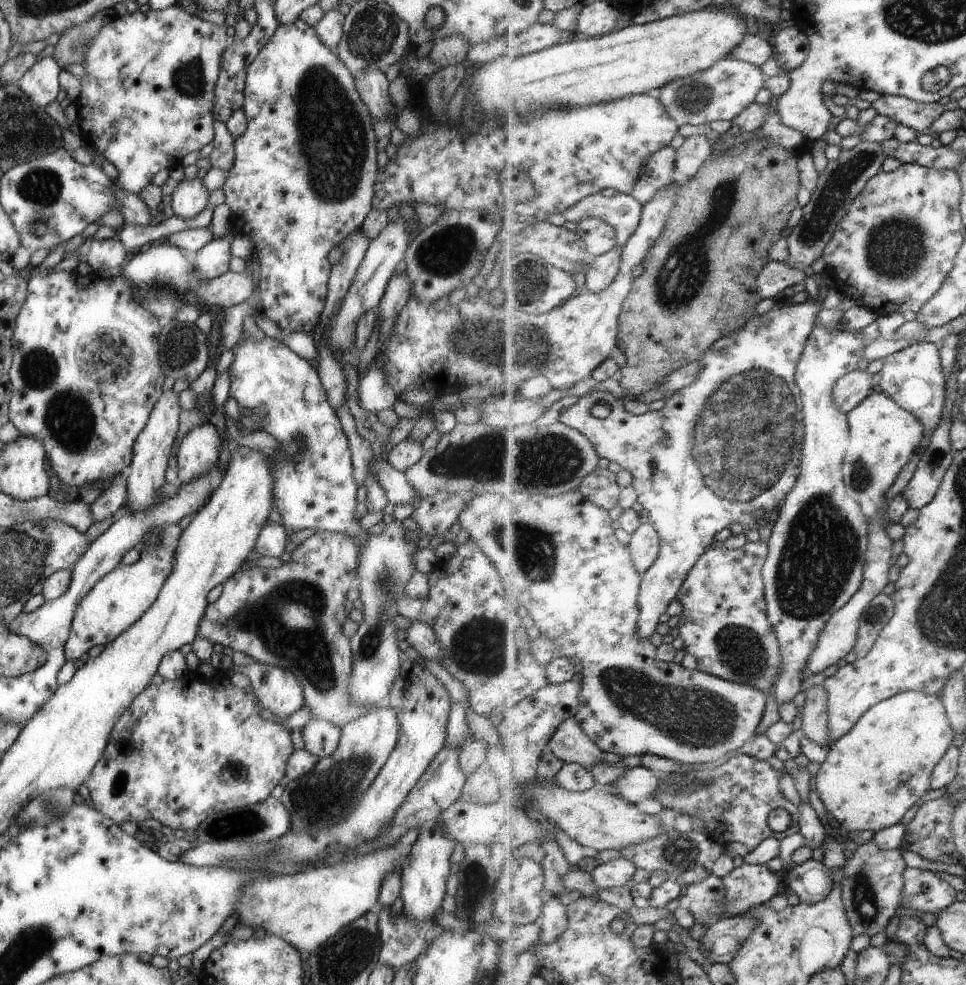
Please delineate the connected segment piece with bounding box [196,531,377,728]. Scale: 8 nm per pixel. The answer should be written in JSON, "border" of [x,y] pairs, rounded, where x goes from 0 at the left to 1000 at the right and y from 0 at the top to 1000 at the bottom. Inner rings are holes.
{"border":[[[328,539],[324,543],[320,544],[317,548],[313,549],[301,560],[301,571],[293,572],[288,577],[283,576],[262,576],[260,578],[252,578],[243,580],[239,585],[236,585],[231,591],[230,600],[227,605],[217,612],[212,614],[210,623],[206,626],[206,631],[203,638],[203,647],[207,649],[215,650],[220,655],[229,655],[230,657],[239,658],[241,662],[252,662],[256,666],[260,666],[262,670],[267,673],[280,674],[281,676],[291,677],[300,680],[312,693],[314,704],[314,715],[318,717],[323,723],[322,730],[334,730],[341,734],[345,734],[348,738],[353,739],[361,732],[371,730],[377,725],[384,723],[390,717],[386,717],[384,714],[364,714],[363,708],[359,705],[360,688],[364,681],[363,674],[363,659],[361,649],[353,643],[353,634],[360,625],[355,616],[355,612],[358,608],[358,601],[366,594],[369,587],[369,562],[371,561],[371,554],[369,550],[360,544],[353,541],[341,540],[341,539]]]}

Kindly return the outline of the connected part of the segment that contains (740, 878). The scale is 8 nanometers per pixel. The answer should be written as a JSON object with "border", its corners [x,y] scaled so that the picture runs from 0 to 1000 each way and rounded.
{"border":[[[773,876],[759,883],[755,889],[749,891],[752,914],[757,920],[757,928],[756,922],[751,920],[747,922],[749,930],[746,933],[767,930],[767,928],[773,927],[786,919],[796,918],[797,914],[806,908],[806,889],[802,886],[802,884],[798,885],[794,878],[776,878]]]}

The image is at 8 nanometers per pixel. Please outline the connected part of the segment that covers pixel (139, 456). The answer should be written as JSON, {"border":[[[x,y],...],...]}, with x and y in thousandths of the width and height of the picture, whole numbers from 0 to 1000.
{"border":[[[177,395],[169,397],[154,417],[146,439],[140,444],[137,451],[137,464],[129,478],[130,505],[134,511],[131,521],[147,519],[167,508],[160,501],[170,489],[169,480],[173,475],[175,457],[183,441],[185,415],[184,401]]]}

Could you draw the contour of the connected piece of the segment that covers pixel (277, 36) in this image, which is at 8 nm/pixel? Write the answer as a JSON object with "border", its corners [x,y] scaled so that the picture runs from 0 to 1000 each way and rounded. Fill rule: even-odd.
{"border":[[[305,19],[302,23],[290,24],[282,32],[276,45],[264,56],[255,71],[255,82],[252,90],[252,104],[248,110],[254,117],[256,128],[254,132],[242,140],[242,159],[236,173],[236,180],[229,192],[233,197],[233,206],[238,211],[239,231],[245,238],[254,238],[262,246],[262,255],[266,254],[268,262],[268,282],[265,295],[272,309],[272,319],[291,336],[323,337],[330,325],[335,303],[337,302],[337,286],[342,277],[343,268],[339,265],[339,256],[345,250],[350,250],[354,242],[363,235],[372,232],[376,221],[385,211],[386,190],[389,182],[390,168],[388,166],[389,150],[387,147],[386,120],[380,112],[379,106],[372,99],[366,88],[364,75],[352,62],[344,51],[335,46],[326,35],[325,28],[316,22]]]}

